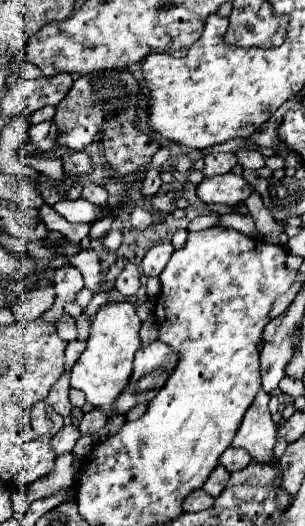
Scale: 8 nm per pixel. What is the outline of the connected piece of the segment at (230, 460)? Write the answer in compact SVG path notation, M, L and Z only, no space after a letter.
M227 448L219 458L219 464L225 466L229 472L243 470L245 466L249 466L249 462L251 462L251 456L243 448Z

